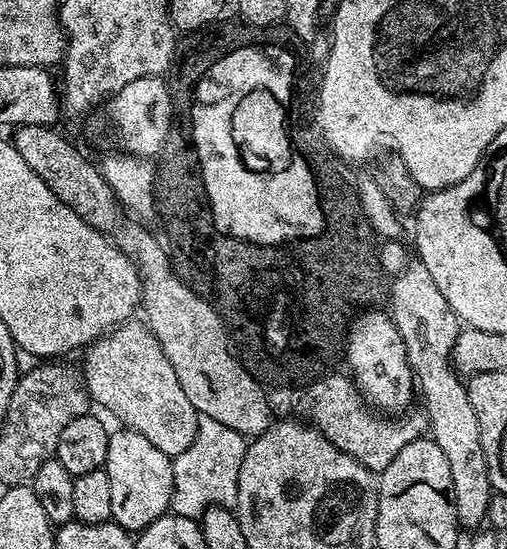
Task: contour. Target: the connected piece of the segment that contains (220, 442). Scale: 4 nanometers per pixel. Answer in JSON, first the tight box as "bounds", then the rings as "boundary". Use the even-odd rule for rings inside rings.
{"bounds":[173,416,247,508],"boundary":[[[200,416],[197,420],[197,435],[187,452],[173,458],[174,499],[198,498],[204,504],[233,508],[237,505],[239,468],[247,445],[246,435],[211,420],[211,416]]]}

